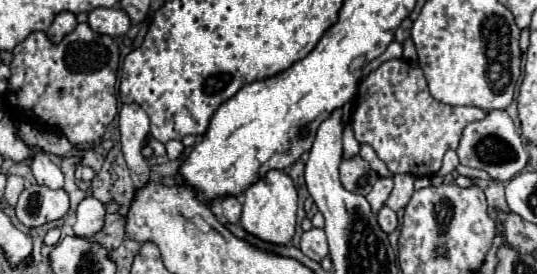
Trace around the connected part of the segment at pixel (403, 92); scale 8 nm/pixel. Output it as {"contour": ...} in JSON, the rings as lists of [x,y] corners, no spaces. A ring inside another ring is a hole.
{"contour":[[[403,58],[387,60],[377,70],[373,70],[365,80],[359,84],[359,92],[355,96],[355,110],[351,116],[351,128],[359,144],[369,144],[377,156],[387,164],[387,168],[393,174],[411,174],[415,178],[431,178],[439,172],[443,156],[447,150],[455,150],[459,146],[463,128],[471,124],[473,120],[483,120],[487,112],[481,108],[469,108],[469,106],[447,106],[437,100],[433,100],[425,74],[421,70],[419,62],[407,62]]]}

